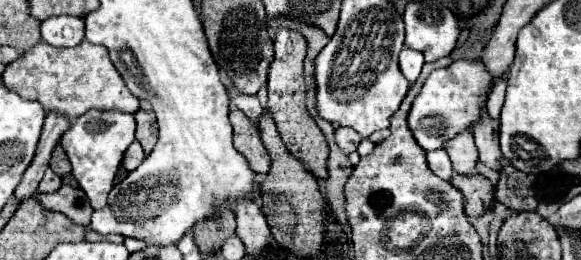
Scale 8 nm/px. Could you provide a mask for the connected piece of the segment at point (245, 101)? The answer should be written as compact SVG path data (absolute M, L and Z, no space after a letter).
M238 94L236 98L232 98L232 106L242 110L254 124L258 124L260 116L264 114L264 106L260 104L260 100L256 96L246 96L246 94Z

